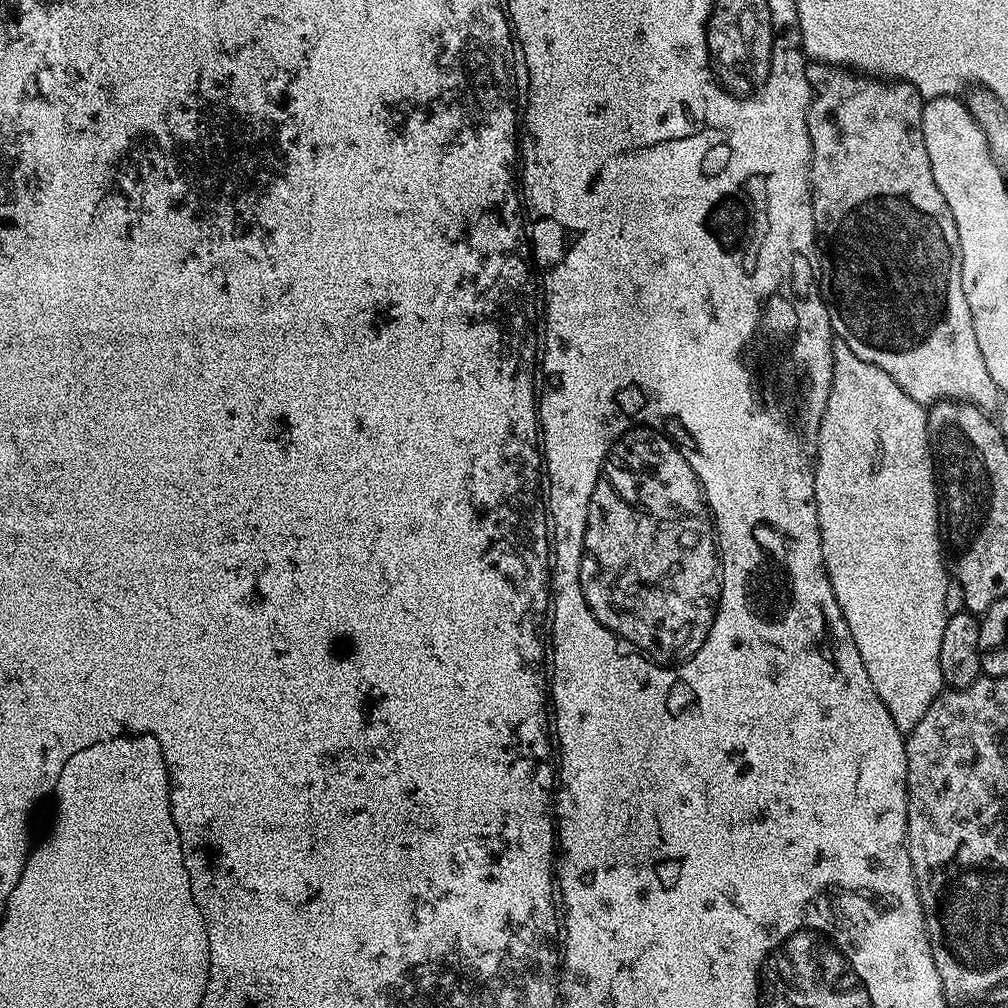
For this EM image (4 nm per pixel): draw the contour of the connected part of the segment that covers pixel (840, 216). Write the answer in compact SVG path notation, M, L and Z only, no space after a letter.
M886 86L886 94L884 98L880 98L880 122L884 120L886 128L890 132L866 132L866 124L860 124L862 120L858 118L858 138L854 134L854 138L844 138L842 144L818 144L812 146L812 175L810 177L810 187L812 189L812 213L814 214L814 226L816 227L816 235L819 237L818 247L820 250L820 270L822 279L820 282L820 293L824 295L824 303L828 305L828 317L830 318L830 326L834 333L835 339L846 342L846 346L850 346L850 350L854 350L854 354L858 354L858 358L862 358L862 362L870 362L874 366L878 366L882 370L886 370L886 374L890 374L890 378L894 378L894 382L898 382L898 386L902 390L906 390L906 394L910 394L910 398L914 398L914 402L925 406L931 405L938 400L967 400L969 403L975 404L977 408L985 410L991 409L991 404L997 403L996 395L998 389L994 378L990 378L990 374L986 371L986 361L982 359L982 350L978 350L978 338L974 338L974 322L970 314L970 306L966 302L966 294L962 294L962 250L958 242L958 226L954 222L954 214L950 214L950 206L946 206L946 198L942 198L942 190L938 190L938 182L934 182L934 170L930 170L930 154L926 154L926 142L922 138L922 110L925 106L925 99L921 96L920 91L916 88L907 86Z

